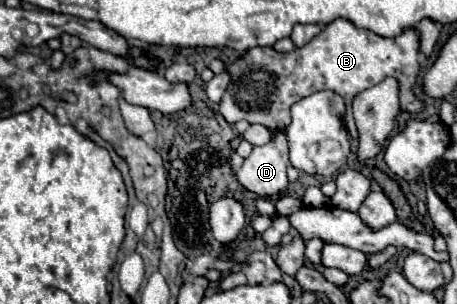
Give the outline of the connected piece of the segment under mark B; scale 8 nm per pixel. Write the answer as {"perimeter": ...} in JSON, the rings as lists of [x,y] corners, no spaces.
{"perimeter":[[[337,18],[303,48],[295,48],[291,52],[277,52],[275,48],[251,48],[235,62],[227,64],[225,72],[231,76],[231,84],[219,102],[219,114],[229,124],[247,120],[249,124],[271,128],[271,136],[289,126],[289,108],[295,102],[319,90],[333,90],[345,100],[345,126],[347,132],[357,138],[355,122],[351,118],[351,100],[355,94],[375,86],[387,76],[399,80],[403,112],[415,116],[427,108],[427,104],[413,92],[419,72],[419,40],[415,30],[407,30],[397,38],[383,38],[371,30],[357,28],[345,18]]]}

